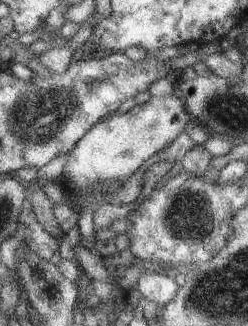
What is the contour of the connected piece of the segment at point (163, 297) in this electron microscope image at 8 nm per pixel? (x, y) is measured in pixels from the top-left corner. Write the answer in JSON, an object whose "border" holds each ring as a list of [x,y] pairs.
{"border":[[[143,273],[136,283],[137,294],[153,301],[159,308],[173,301],[179,291],[179,285],[171,273]]]}

